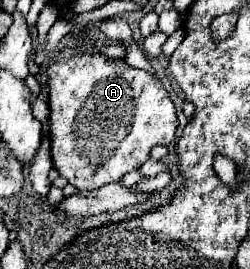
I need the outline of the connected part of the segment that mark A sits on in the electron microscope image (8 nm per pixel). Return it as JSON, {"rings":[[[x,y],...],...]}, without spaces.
{"rings":[[[92,38],[74,40],[68,48],[80,52],[48,66],[52,160],[70,184],[78,190],[90,190],[136,170],[148,160],[152,146],[170,146],[178,120],[168,92],[154,74],[136,70],[126,60],[90,54]]]}

